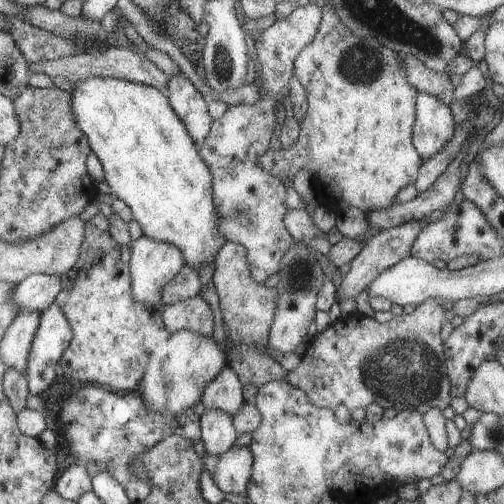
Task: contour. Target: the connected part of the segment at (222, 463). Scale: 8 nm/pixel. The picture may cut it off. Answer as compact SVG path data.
M233 445L228 452L220 456L212 456L205 452L201 459L203 458L205 459L203 470L208 470L212 474L212 480L222 492L247 496L254 464L254 457L248 445Z

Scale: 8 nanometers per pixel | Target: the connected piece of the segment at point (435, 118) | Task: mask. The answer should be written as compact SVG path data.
M419 92L416 99L415 147L416 152L430 160L444 150L455 135L456 121L451 108L436 96Z

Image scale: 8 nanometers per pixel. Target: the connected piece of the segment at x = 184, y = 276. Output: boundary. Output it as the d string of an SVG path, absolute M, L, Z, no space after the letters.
M186 265L164 286L162 305L192 298L202 292L199 271Z

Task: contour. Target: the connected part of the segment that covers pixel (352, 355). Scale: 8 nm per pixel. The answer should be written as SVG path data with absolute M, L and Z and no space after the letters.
M428 298L426 302L418 304L413 312L394 315L390 321L384 323L359 313L340 317L331 322L326 330L307 340L307 349L299 366L286 372L284 382L306 392L310 404L333 411L342 404L352 411L355 408L365 409L373 403L384 409L394 408L397 411L407 408L421 413L431 408L443 411L451 402L451 379L444 368L444 348L440 338L446 309L438 302L443 301L444 298Z

